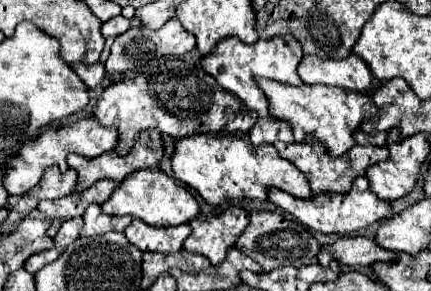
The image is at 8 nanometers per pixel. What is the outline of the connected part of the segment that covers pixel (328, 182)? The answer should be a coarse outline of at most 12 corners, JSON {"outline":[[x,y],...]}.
{"outline":[[309,141],[275,143],[305,173],[313,193],[351,191],[355,177],[389,159],[387,147],[357,145],[329,159]]}

